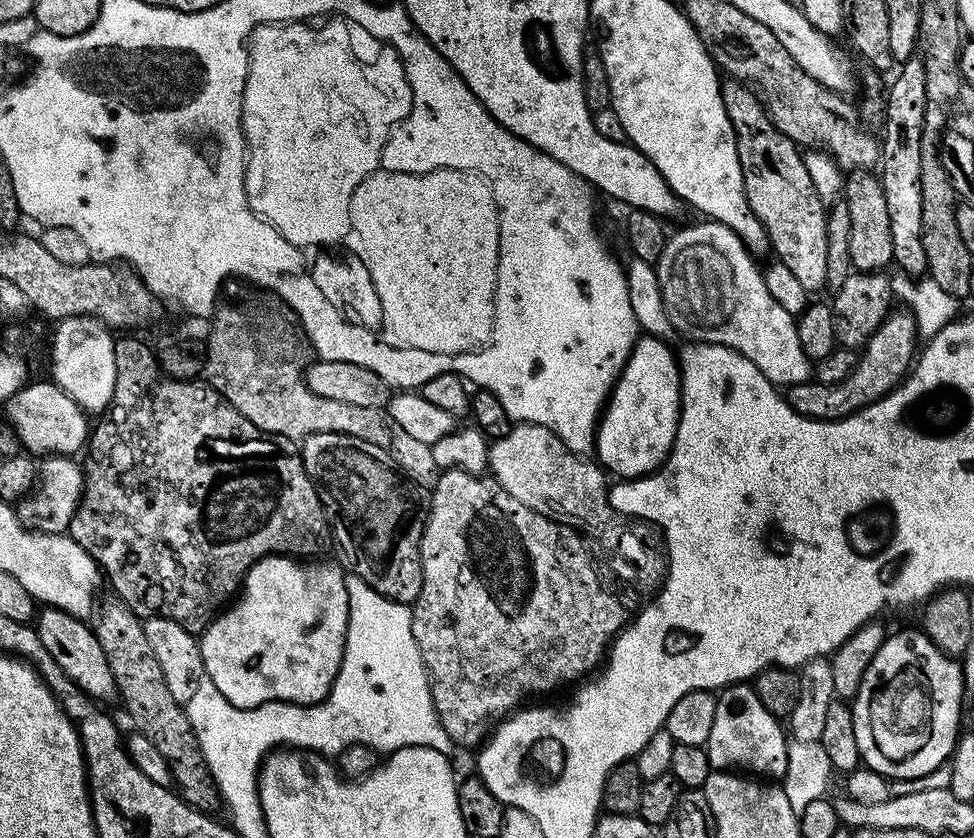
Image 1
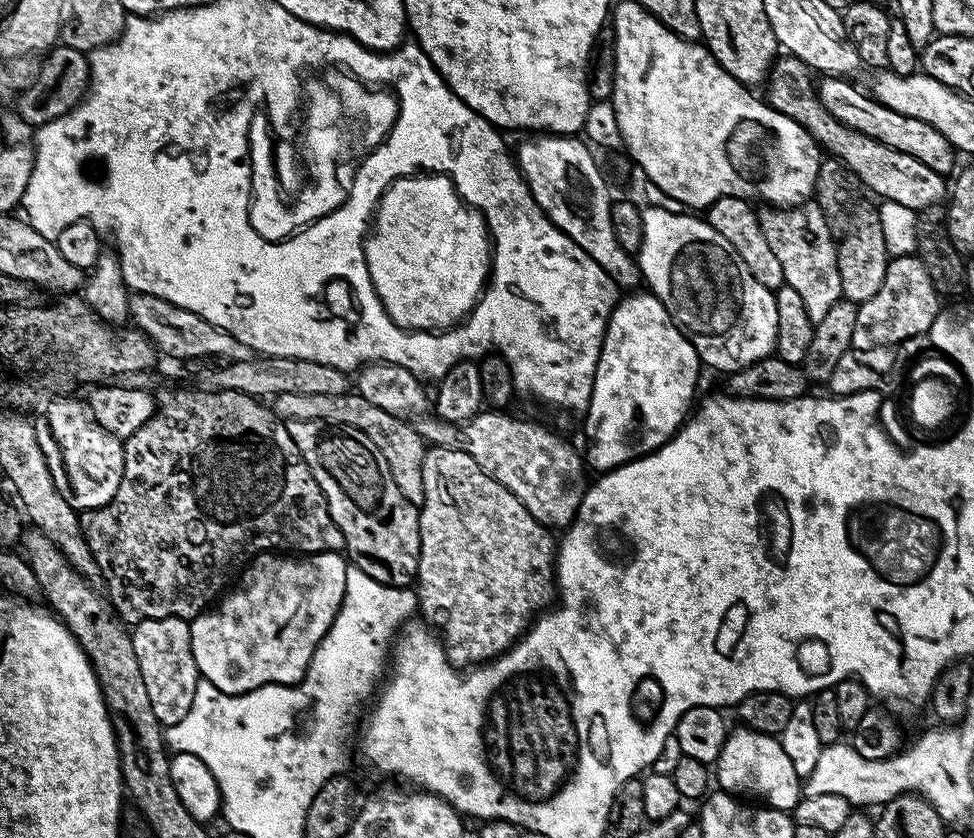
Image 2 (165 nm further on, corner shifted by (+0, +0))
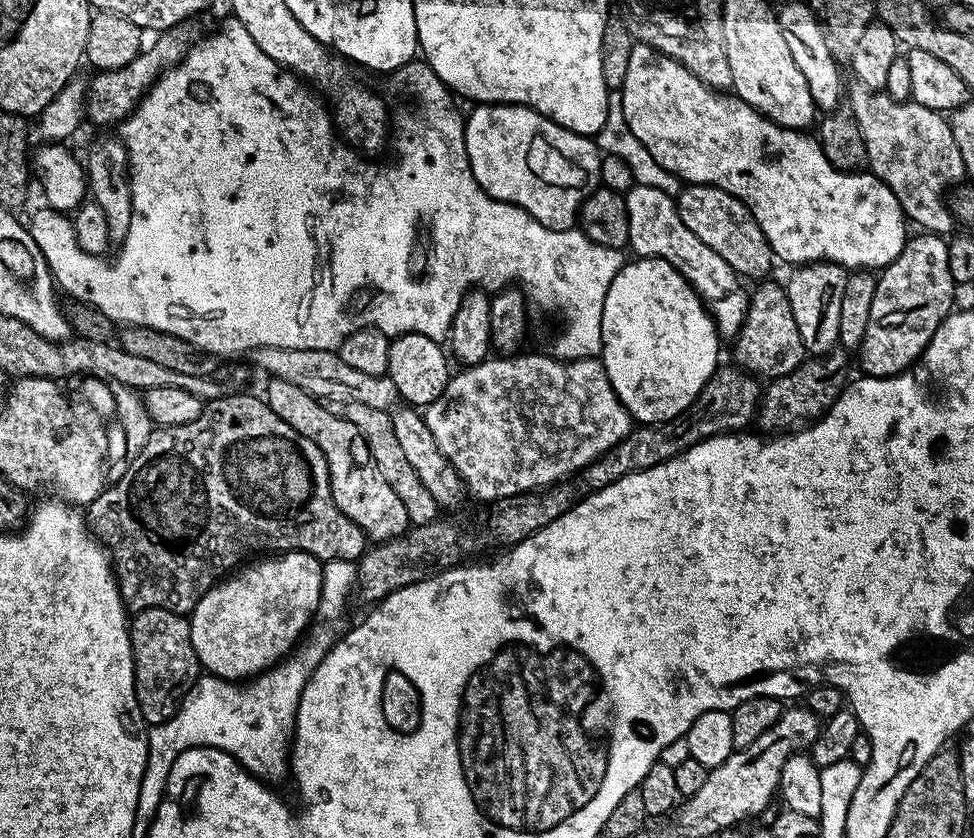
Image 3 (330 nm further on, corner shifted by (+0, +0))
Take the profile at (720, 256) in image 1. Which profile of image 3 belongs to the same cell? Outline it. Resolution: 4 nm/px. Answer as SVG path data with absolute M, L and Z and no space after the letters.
M633 183L629 192L623 193L626 202L626 214L630 222L628 248L637 257L655 258L670 262L678 274L693 289L696 296L707 309L711 320L715 324L717 333L724 338L735 338L740 333L742 322L746 318L749 293L744 292L741 277L728 263L722 254L710 250L702 238L698 238L690 230L686 230L686 222L676 209L676 201L669 193L652 186Z

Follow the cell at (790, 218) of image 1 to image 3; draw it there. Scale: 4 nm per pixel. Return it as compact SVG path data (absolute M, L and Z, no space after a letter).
M817 262L815 264L801 264L793 267L792 272L786 279L788 297L790 298L790 310L794 310L794 322L798 325L798 334L802 334L805 353L816 358L823 358L839 345L840 335L838 334L838 313L842 307L842 290L846 288L848 272L841 264L829 264Z

